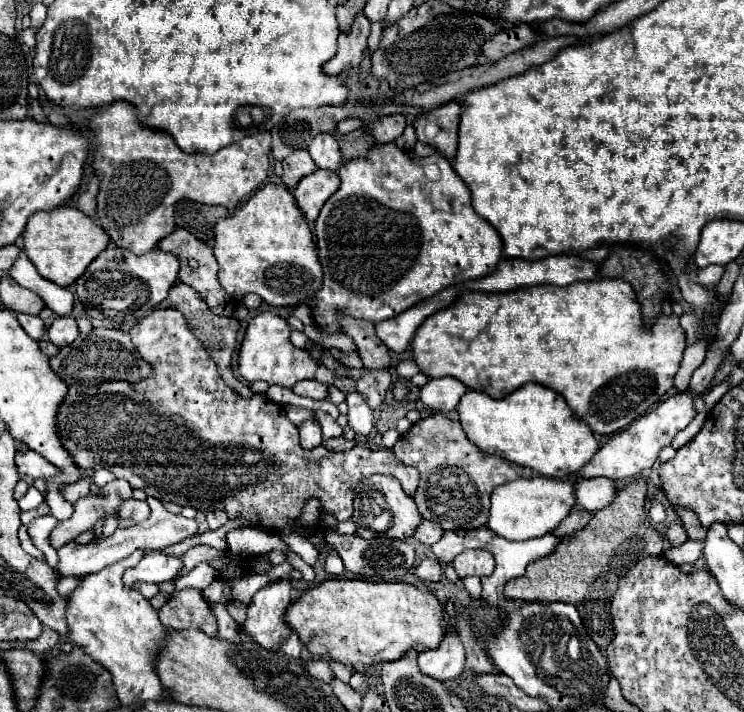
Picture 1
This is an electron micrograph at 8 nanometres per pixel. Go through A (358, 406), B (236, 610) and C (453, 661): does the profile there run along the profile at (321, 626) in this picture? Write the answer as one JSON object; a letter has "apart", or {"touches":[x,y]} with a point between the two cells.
{"A":"apart","B":"apart","C":{"touches":[438,645]}}

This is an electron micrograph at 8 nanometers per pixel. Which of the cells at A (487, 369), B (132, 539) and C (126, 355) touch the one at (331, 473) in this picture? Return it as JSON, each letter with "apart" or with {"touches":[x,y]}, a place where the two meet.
{"A":"apart","B":{"touches":[156,498]},"C":{"touches":[141,357]}}

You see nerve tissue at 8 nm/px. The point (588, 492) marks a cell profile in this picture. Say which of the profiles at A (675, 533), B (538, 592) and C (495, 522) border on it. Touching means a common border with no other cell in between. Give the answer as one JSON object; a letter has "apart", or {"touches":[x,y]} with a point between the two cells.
{"A":"apart","B":{"touches":[608,505]},"C":{"touches":[573,491]}}

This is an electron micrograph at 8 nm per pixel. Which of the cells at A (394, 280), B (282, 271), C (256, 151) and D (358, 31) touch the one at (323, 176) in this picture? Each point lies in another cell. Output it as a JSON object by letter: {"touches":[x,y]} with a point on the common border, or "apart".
{"A":{"touches":[329,196]},"B":{"touches":[299,206]},"C":"apart","D":"apart"}

